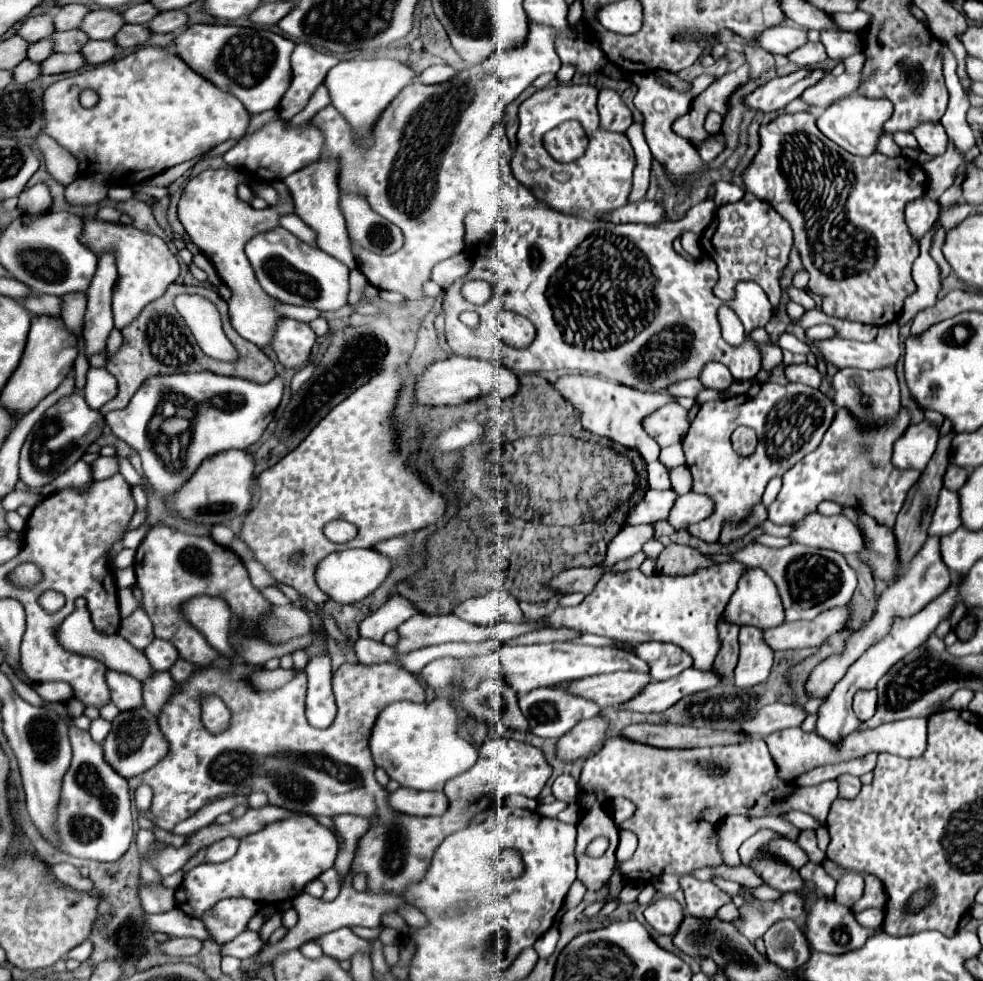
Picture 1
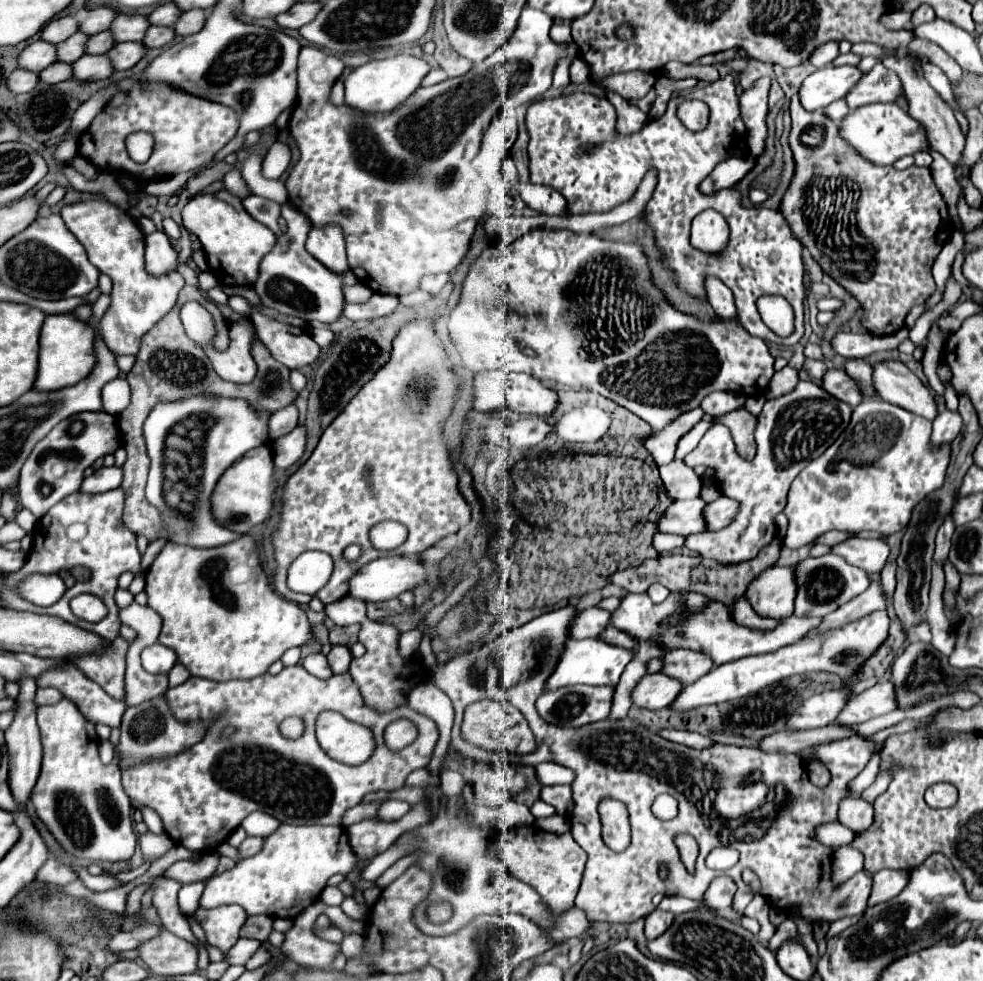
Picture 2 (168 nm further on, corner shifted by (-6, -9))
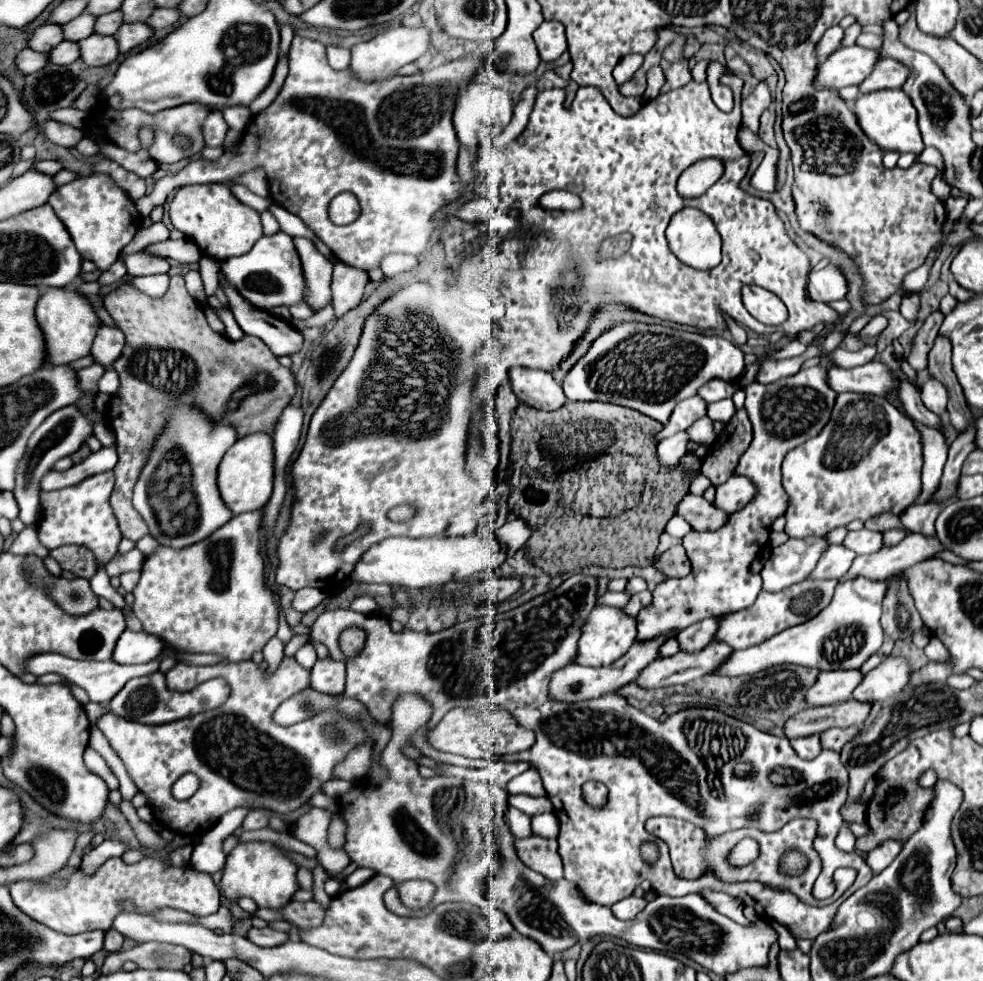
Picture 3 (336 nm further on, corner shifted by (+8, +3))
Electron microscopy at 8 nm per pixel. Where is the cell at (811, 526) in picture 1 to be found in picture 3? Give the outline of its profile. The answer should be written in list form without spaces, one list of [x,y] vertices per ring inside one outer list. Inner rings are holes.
[[[860,529],[860,531],[850,531],[844,545],[858,555],[870,555],[874,551],[882,549],[882,533],[870,531],[870,529]]]

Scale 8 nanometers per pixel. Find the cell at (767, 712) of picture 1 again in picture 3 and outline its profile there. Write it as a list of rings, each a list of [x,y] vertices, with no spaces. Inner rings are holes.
[[[836,669],[836,671],[822,671],[818,681],[808,689],[806,701],[812,707],[820,705],[834,705],[852,697],[852,691],[864,679],[860,669]]]

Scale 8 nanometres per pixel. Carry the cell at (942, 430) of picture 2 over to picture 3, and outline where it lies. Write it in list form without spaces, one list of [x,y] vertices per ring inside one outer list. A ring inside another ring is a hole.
[[[928,379],[920,387],[920,399],[930,411],[936,411],[938,415],[942,415],[946,411],[948,393],[946,393],[944,385],[940,385],[940,381],[936,381],[936,379]]]

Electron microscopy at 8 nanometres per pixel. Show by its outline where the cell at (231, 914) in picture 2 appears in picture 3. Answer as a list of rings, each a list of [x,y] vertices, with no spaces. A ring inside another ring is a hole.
[[[150,855],[136,865],[124,863],[122,857],[110,857],[92,875],[84,875],[80,869],[74,871],[62,887],[50,887],[46,885],[46,879],[48,877],[16,881],[10,885],[10,895],[16,907],[20,907],[28,917],[68,935],[110,929],[114,917],[122,913],[124,901],[132,903],[140,913],[154,913],[156,909],[172,907],[194,917],[206,917],[220,909],[220,893],[210,873],[198,871],[190,863],[174,867],[158,855]]]

